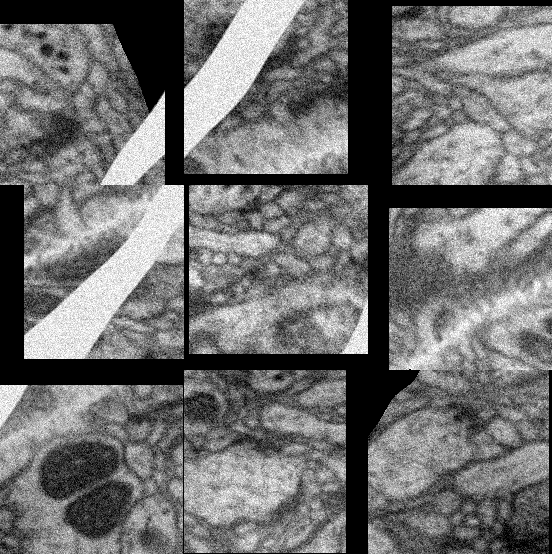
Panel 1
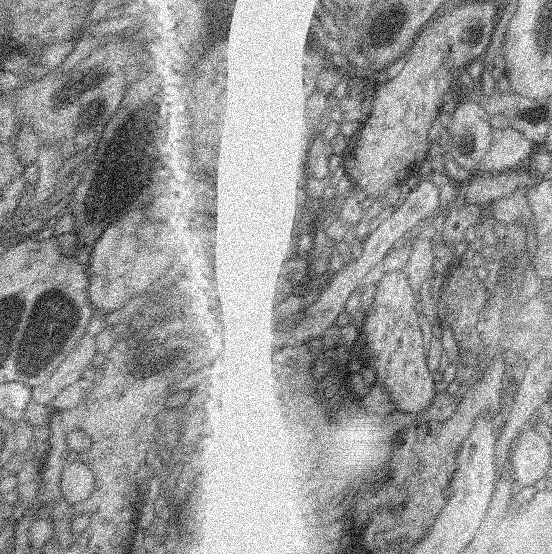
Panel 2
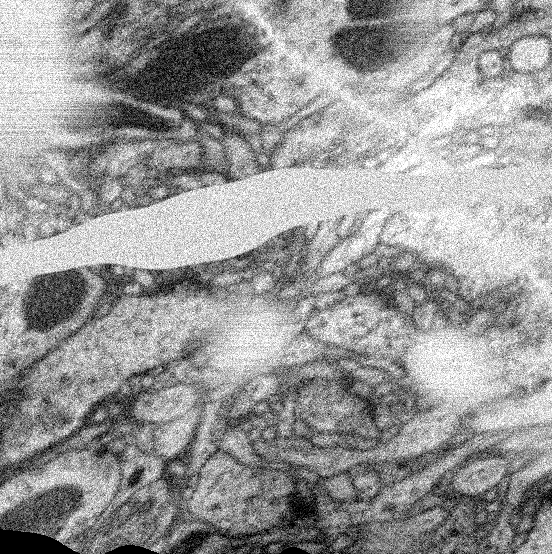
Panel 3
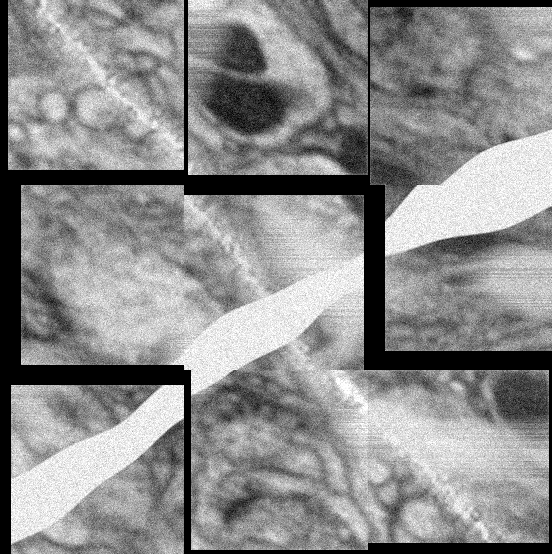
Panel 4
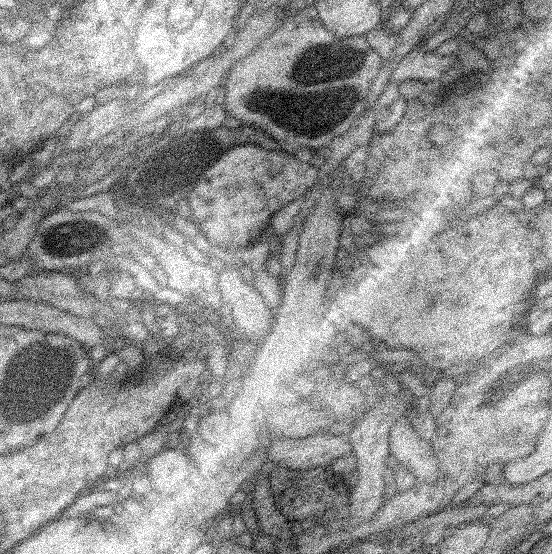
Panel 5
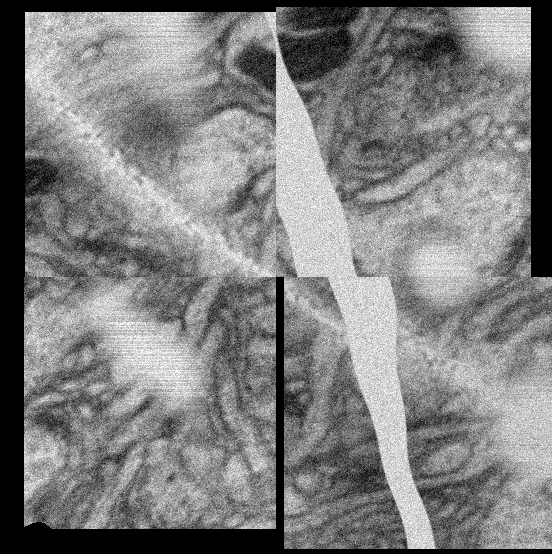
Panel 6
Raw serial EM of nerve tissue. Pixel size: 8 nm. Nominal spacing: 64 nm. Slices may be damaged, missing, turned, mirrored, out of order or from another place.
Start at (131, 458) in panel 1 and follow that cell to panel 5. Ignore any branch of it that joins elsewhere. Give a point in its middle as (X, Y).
(418, 65)

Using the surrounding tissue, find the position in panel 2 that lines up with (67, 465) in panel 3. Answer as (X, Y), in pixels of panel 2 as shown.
(513, 39)

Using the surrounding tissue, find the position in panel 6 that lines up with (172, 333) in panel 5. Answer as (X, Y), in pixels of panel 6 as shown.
(130, 275)

